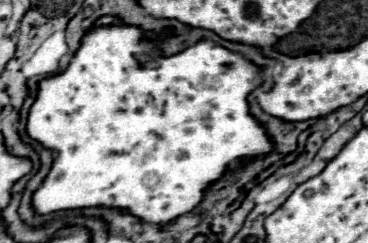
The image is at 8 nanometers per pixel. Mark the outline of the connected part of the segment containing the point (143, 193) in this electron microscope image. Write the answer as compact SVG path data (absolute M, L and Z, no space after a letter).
M102 16L96 22L96 26L82 38L82 46L76 52L76 56L72 58L70 66L64 72L50 76L50 78L40 82L40 94L34 102L34 106L30 108L30 116L28 116L30 138L38 140L44 148L54 150L58 154L54 158L52 170L48 172L48 176L42 182L42 188L38 188L32 196L32 204L34 204L36 212L38 214L50 214L50 212L56 212L56 210L66 210L66 208L112 206L112 208L122 208L122 210L138 216L144 222L170 222L170 220L178 218L180 214L190 212L194 206L200 204L200 200L204 196L204 188L208 184L216 182L226 170L236 168L248 156L262 158L272 150L268 134L252 118L252 114L248 112L248 102L246 102L246 96L256 88L252 78L258 76L258 74L260 74L260 68L256 68L252 62L248 62L246 58L242 58L236 52L230 52L222 46L216 46L212 40L202 40L202 42L190 46L188 50L176 54L176 56L162 58L160 52L158 52L158 44L152 42L152 40L146 40L142 36L140 28L136 28L136 26L114 26L112 16Z

